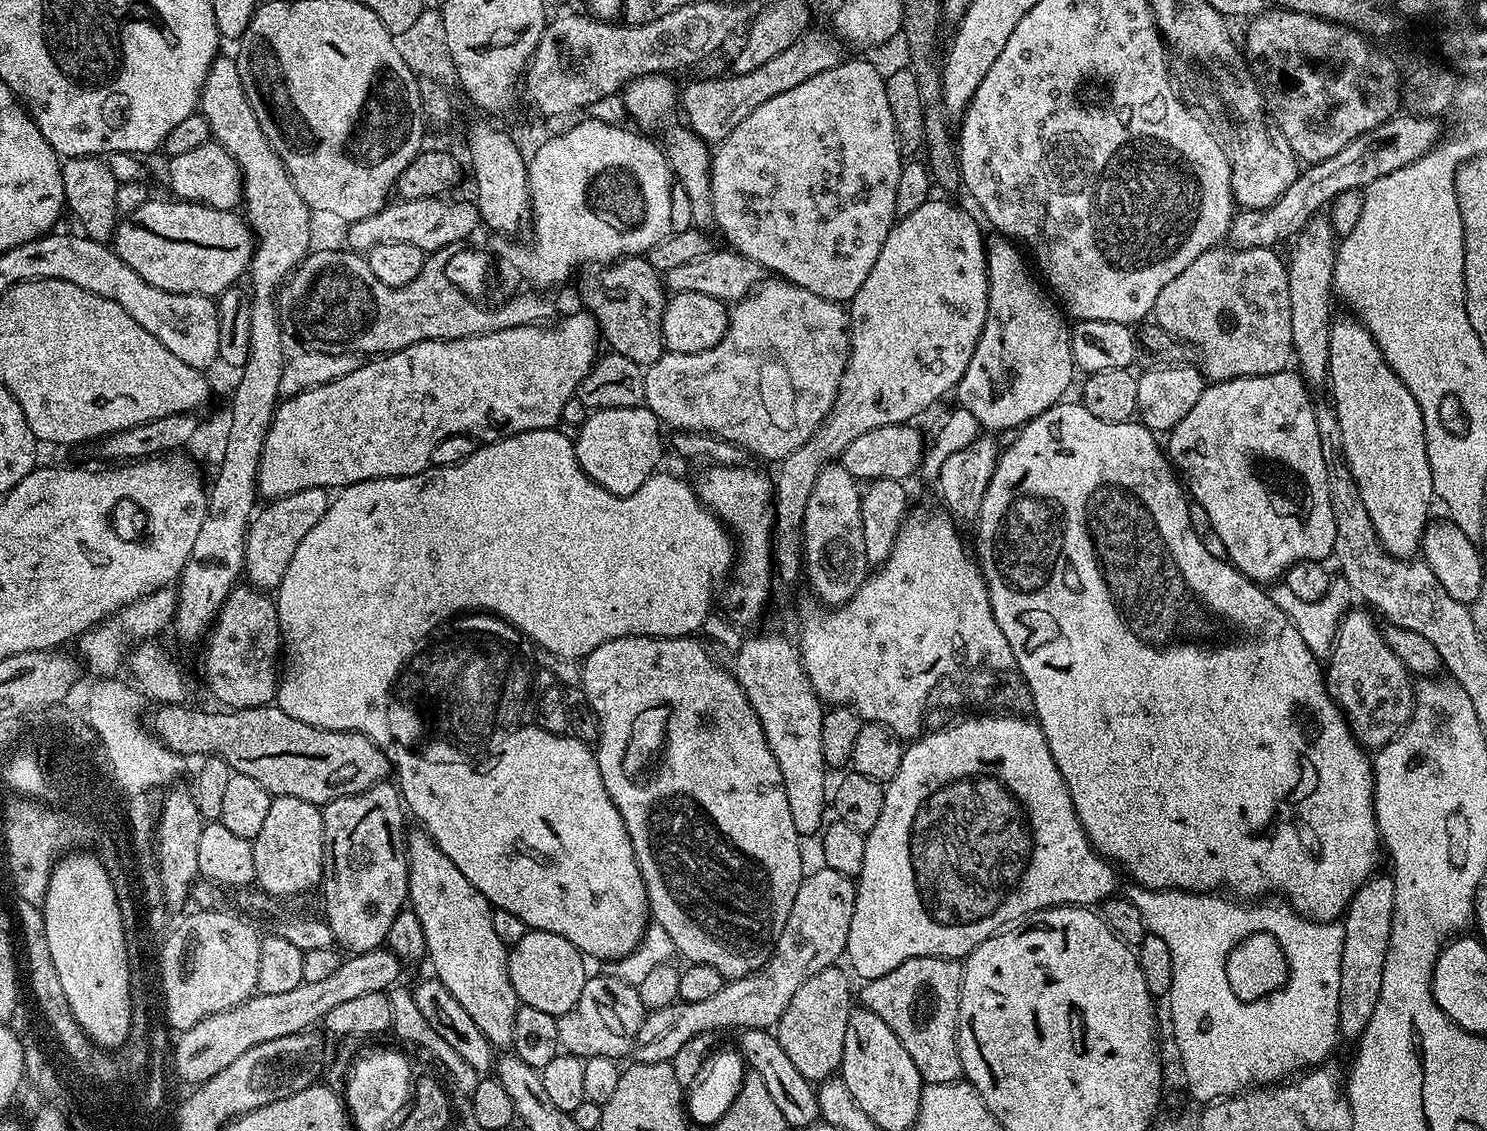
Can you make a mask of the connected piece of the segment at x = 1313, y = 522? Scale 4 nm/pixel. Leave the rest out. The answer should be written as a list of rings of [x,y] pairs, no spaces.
[[[1292,370],[1217,380],[1205,387],[1190,414],[1166,436],[1166,455],[1187,495],[1210,514],[1212,530],[1222,538],[1227,559],[1250,580],[1279,581],[1290,566],[1303,560],[1324,562],[1336,551],[1328,471],[1326,462],[1322,462],[1316,404],[1308,391],[1304,377]]]

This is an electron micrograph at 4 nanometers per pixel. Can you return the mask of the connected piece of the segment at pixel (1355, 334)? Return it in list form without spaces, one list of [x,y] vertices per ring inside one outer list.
[[[1344,314],[1341,320],[1339,317],[1332,321],[1327,383],[1332,384],[1330,400],[1336,409],[1340,427],[1340,451],[1344,465],[1350,470],[1362,506],[1366,506],[1366,514],[1376,531],[1376,541],[1391,556],[1415,557],[1420,552],[1424,527],[1430,523],[1428,503],[1433,503],[1434,500],[1422,410],[1418,410],[1414,394],[1406,390],[1402,378],[1398,378],[1398,374],[1394,374],[1394,370],[1386,362],[1370,330],[1355,315]]]

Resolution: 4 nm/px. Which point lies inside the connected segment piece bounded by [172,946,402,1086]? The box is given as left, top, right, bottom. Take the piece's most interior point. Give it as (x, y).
(210, 1045)

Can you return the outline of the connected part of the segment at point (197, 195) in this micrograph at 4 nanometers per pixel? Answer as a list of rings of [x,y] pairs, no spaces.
[[[209,142],[186,154],[178,154],[167,161],[168,188],[173,197],[189,204],[205,204],[214,210],[231,212],[239,209],[244,194],[244,175],[238,162],[221,144]]]

